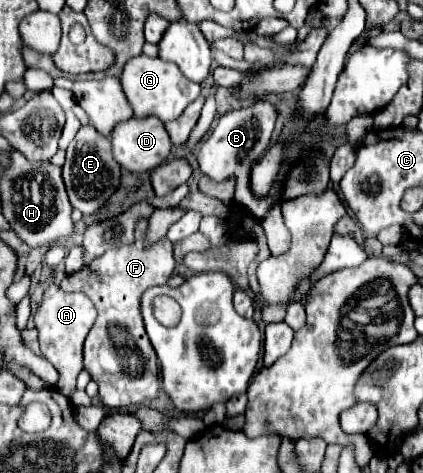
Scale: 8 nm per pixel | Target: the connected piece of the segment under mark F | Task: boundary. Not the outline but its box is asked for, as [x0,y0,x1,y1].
[59,218,175,410]

